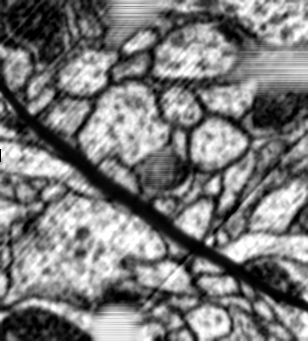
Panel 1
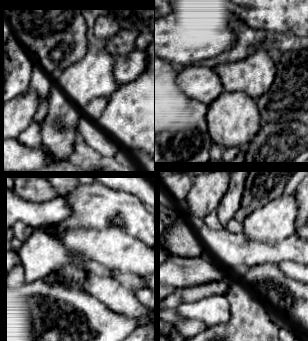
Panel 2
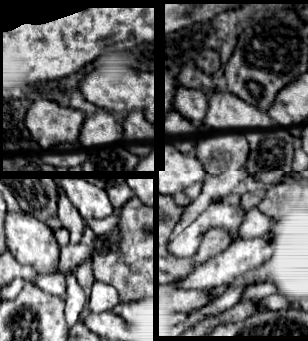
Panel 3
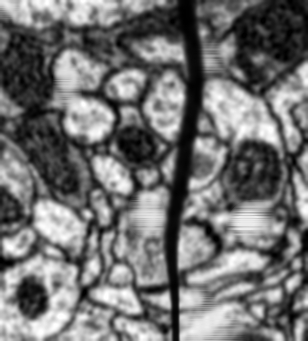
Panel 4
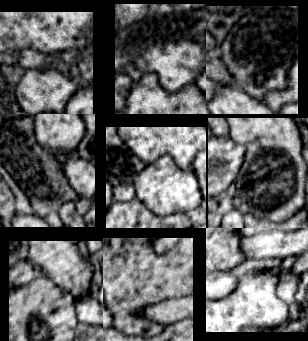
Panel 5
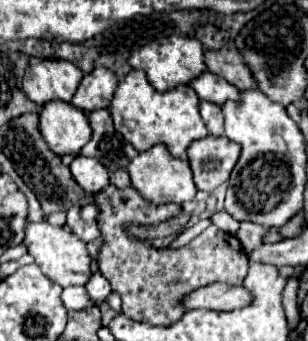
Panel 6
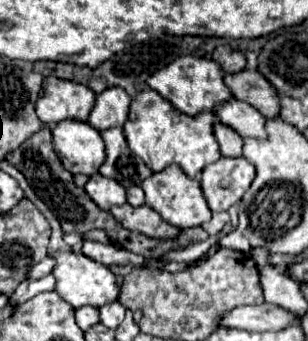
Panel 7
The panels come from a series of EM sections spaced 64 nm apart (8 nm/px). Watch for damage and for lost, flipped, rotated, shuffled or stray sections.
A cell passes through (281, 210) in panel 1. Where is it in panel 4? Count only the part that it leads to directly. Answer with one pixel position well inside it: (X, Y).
(55, 222)

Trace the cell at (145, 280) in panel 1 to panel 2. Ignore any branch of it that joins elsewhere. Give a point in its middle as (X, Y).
(129, 256)

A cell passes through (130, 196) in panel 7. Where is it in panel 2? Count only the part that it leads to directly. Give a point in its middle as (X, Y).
(180, 184)

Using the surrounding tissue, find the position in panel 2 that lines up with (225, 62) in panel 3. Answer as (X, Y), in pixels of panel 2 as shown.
(88, 31)

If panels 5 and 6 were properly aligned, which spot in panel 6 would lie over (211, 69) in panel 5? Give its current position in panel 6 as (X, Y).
(222, 63)

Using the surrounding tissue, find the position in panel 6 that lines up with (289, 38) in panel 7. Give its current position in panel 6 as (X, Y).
(273, 19)

